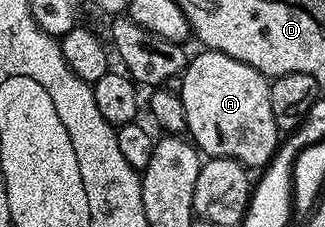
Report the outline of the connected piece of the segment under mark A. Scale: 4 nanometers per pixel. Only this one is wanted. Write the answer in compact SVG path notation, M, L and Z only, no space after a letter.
M203 49L196 57L192 56L188 60L187 68L181 74L182 81L183 86L178 86L177 92L185 103L187 133L200 154L207 157L228 157L248 167L270 165L271 158L281 144L281 131L273 119L273 107L269 103L271 81L268 78L249 67L249 63L241 63L212 49Z

